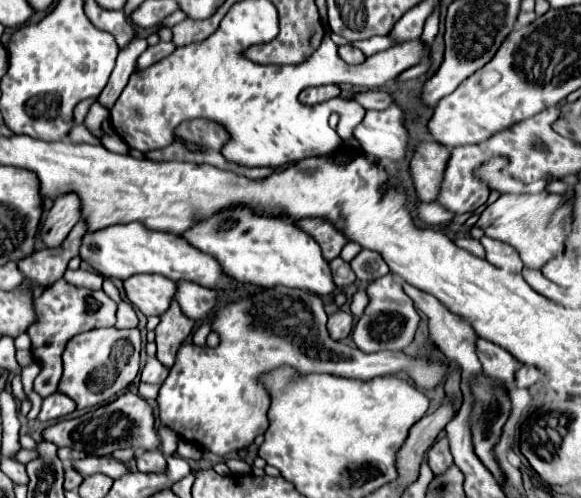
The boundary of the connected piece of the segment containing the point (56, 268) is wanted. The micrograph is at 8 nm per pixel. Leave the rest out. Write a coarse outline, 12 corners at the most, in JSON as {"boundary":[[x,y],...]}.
{"boundary":[[78,221],[62,247],[20,259],[26,279],[50,287],[78,255],[86,223]]}

